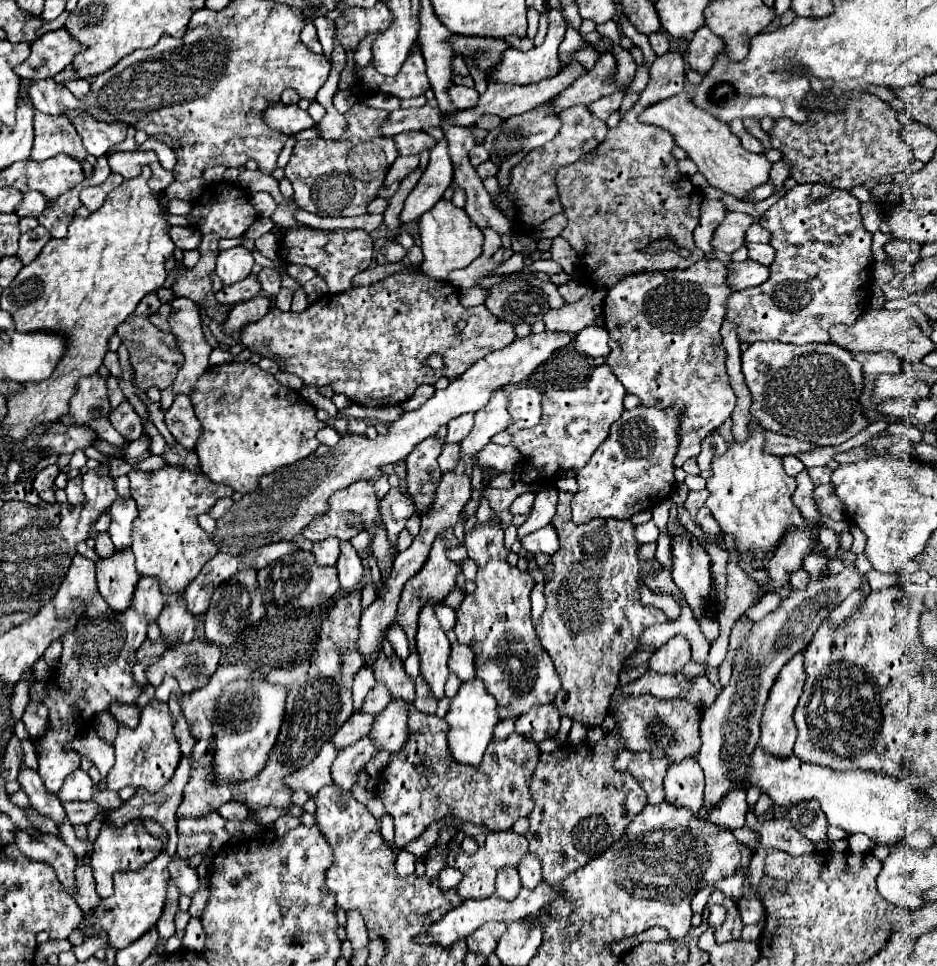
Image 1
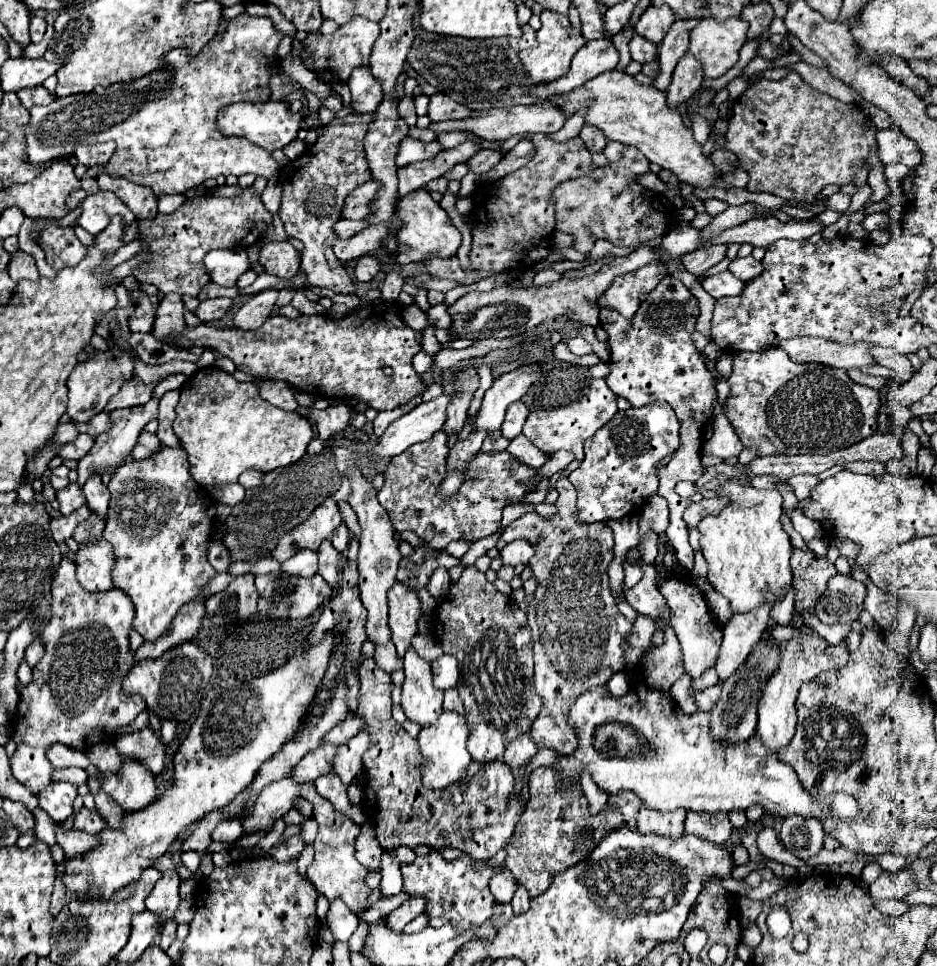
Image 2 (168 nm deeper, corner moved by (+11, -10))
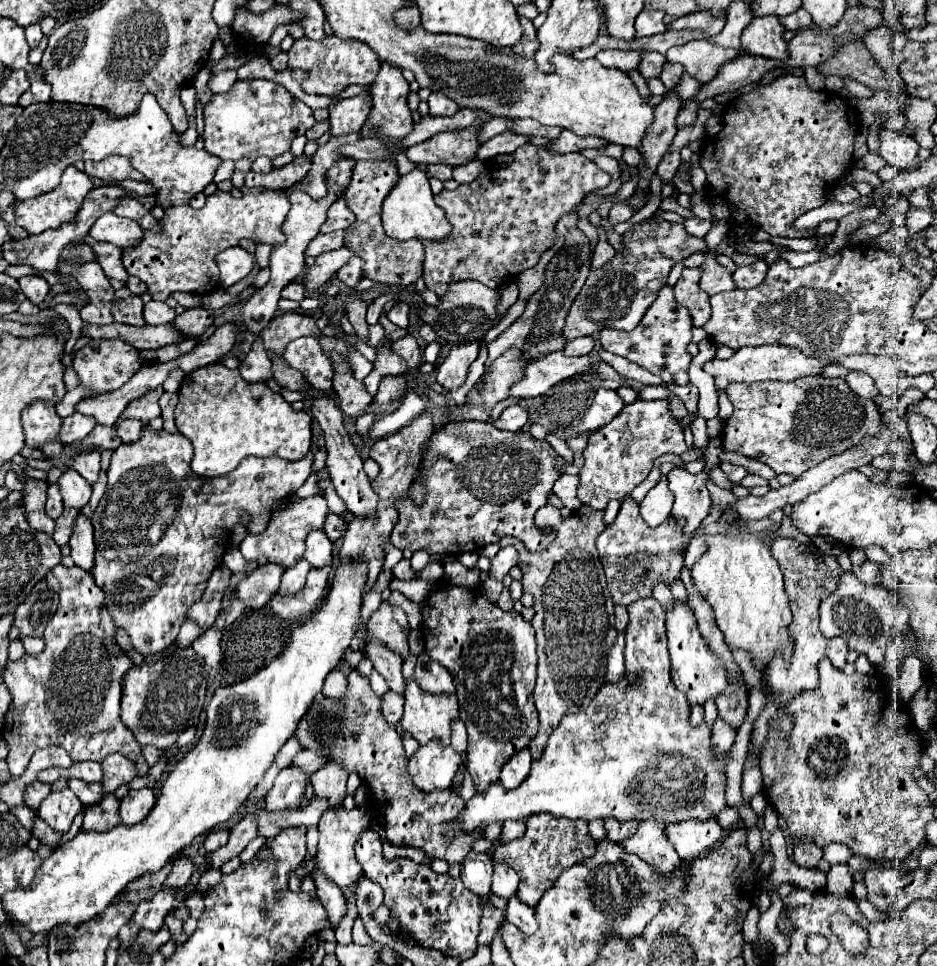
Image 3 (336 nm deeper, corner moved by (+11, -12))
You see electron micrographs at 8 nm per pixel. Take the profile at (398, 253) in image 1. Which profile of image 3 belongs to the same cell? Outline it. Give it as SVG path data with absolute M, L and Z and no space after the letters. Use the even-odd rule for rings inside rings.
M353 256L341 270L337 270L337 278L349 286L349 288L355 288L361 278L363 278L363 260L359 256Z

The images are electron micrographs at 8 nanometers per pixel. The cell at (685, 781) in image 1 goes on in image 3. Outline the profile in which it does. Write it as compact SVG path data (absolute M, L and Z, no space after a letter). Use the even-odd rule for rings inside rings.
M657 820L639 822L637 832L631 838L623 840L621 846L627 852L633 852L653 864L657 872L671 872L679 862L673 844L669 844L669 838L665 836L665 824Z

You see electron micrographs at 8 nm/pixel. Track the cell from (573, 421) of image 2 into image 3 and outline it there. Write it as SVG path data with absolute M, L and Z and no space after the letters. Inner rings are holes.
M599 388L595 392L595 398L593 398L593 404L585 410L585 414L575 420L573 424L569 426L557 426L557 428L549 428L551 434L555 434L557 438L561 440L571 440L571 438L577 438L581 436L583 432L589 432L589 430L597 430L601 426L605 426L607 422L613 420L613 416L617 416L623 408L623 400L619 398L619 394L615 390L607 390L607 388Z

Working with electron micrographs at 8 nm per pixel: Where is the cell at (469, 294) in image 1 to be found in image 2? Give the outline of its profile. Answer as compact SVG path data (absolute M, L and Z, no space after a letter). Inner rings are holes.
M437 304L433 308L429 308L429 322L433 328L441 328L441 330L447 330L449 328L449 318L447 318L447 306L445 304Z

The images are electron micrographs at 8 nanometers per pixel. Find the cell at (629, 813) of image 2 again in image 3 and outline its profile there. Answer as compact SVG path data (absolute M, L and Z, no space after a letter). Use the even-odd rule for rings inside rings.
M605 818L605 830L607 830L607 838L613 840L613 842L621 842L625 838L629 838L631 834L635 834L637 830L637 822L635 820L629 820L625 824L621 824L619 820L613 820L613 818Z

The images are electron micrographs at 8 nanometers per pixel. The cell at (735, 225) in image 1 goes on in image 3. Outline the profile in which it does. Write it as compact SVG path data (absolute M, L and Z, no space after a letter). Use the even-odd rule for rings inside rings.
M701 266L685 268L679 282L675 284L675 300L685 308L689 308L693 326L703 326L711 316L709 296L699 288L699 278L701 278Z

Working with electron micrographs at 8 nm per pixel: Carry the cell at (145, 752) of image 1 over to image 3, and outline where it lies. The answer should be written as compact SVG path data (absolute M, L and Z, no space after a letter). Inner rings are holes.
M143 788L143 790L131 790L125 798L121 798L121 822L123 824L137 824L141 822L149 810L155 804L155 794L151 788Z

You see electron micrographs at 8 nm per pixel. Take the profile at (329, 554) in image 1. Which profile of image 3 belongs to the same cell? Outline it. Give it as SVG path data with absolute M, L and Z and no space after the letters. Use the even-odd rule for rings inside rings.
M299 560L293 568L287 568L283 572L279 592L281 594L295 594L295 592L299 592L303 588L303 584L305 584L305 578L307 578L309 570L311 570L311 564L307 560Z

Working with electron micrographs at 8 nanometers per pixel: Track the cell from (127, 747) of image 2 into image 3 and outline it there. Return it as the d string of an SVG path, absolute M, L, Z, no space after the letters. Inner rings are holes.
M113 752L103 760L103 772L105 772L105 778L103 778L105 794L117 790L119 786L123 786L139 776L137 764L133 764L133 760L129 760L127 756L121 756L119 752Z

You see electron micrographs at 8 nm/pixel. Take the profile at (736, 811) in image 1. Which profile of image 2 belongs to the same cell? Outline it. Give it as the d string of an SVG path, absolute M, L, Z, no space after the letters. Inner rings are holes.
M687 812L685 834L695 834L703 840L725 844L733 832L733 826L727 814L693 814Z

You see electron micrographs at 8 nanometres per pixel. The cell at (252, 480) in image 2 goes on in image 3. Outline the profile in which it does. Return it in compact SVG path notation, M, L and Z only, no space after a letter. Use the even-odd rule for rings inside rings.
M145 426L145 434L137 444L121 444L113 452L111 466L107 470L107 490L101 498L95 514L93 514L93 528L95 528L95 568L93 578L97 586L101 586L107 594L107 608L113 616L113 622L123 628L135 646L137 652L143 656L159 654L167 646L171 646L179 634L181 622L187 616L189 606L201 598L207 578L211 572L222 563L222 557L229 546L229 536L239 520L239 512L247 510L251 520L244 524L251 534L260 534L267 528L269 522L269 508L273 502L285 498L289 492L297 490L305 478L311 474L313 452L303 456L301 460L286 461L278 457L259 458L251 456L243 460L229 476L205 480L193 474L191 470L193 448L191 440L183 434L169 434L165 430L153 432ZM145 574L149 574L157 584L157 590L147 600L135 598L133 590L145 590Z

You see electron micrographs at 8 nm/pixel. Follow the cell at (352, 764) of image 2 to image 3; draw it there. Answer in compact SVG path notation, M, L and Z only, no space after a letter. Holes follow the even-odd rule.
M333 760L327 762L321 770L311 774L311 784L317 796L323 796L329 800L329 808L337 808L343 804L345 798L345 784L347 784L347 772L341 768L341 764L335 764Z

